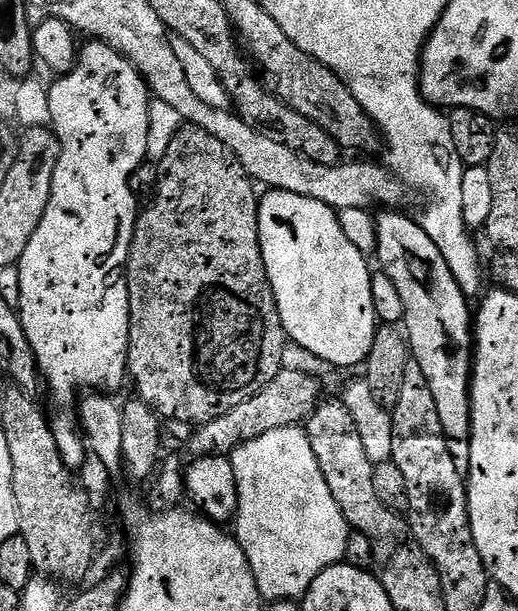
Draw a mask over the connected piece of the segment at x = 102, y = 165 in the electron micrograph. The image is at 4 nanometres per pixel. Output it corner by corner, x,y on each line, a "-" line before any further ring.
87,41
87,44
80,46
77,51
77,62
70,71
60,74
59,79
54,84
53,82
49,87
49,113
51,114
50,126
55,132
55,138
59,140
59,160
55,166
55,172
53,173
53,181
51,182
51,192
49,193
49,205
45,205
45,213
41,217
41,221
37,225
37,229
27,238
27,244
24,245
23,250
19,252
19,261
17,264
17,270
19,270
19,303
17,302
17,314
19,317
19,324
23,327
25,337
29,341
29,345
33,349
35,354
35,360
39,366
39,374
45,380
45,387
51,390
51,407
55,412
50,412
49,422
51,424
51,432
53,433
53,441
57,441
57,449
61,453
61,457
65,461
65,465
72,469
78,469
83,463
83,455
85,456
85,439
81,434
81,429
76,417
76,403
77,395
75,399
75,383
103,383
106,379
114,377
118,371
122,372
127,366
127,346
129,345
129,325
131,324
131,314
129,313
129,293
127,292
127,277
125,274
125,268
127,266
127,254
131,248
131,238
135,232
135,221
137,218
137,206
135,207
135,195
131,192
133,188
133,176
136,171
139,170
140,164
144,162
147,155
147,117
148,117
148,104
149,104
149,92
147,90
147,82
139,76
139,70
137,70
130,62
123,56
120,51
114,51
109,44
102,43
100,41

